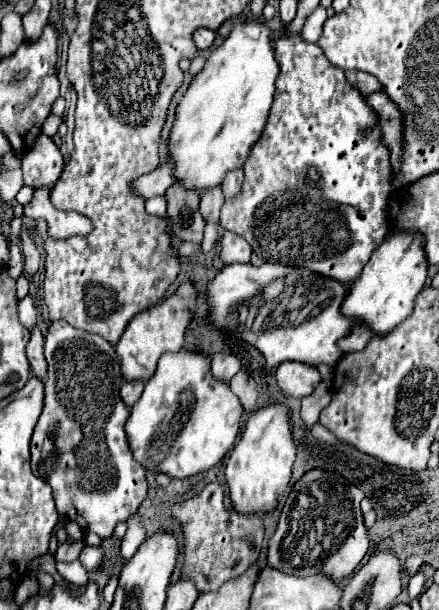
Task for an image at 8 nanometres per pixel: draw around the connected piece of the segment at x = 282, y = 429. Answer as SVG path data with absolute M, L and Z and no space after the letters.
M272 403L250 415L240 441L234 445L226 463L226 483L230 487L230 499L238 513L250 511L274 511L280 495L290 483L292 465L296 461L296 445L292 441L290 413L284 403Z

